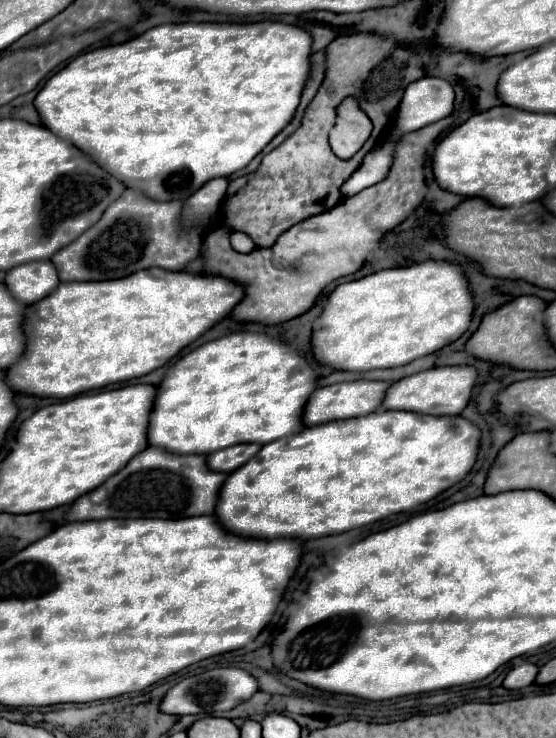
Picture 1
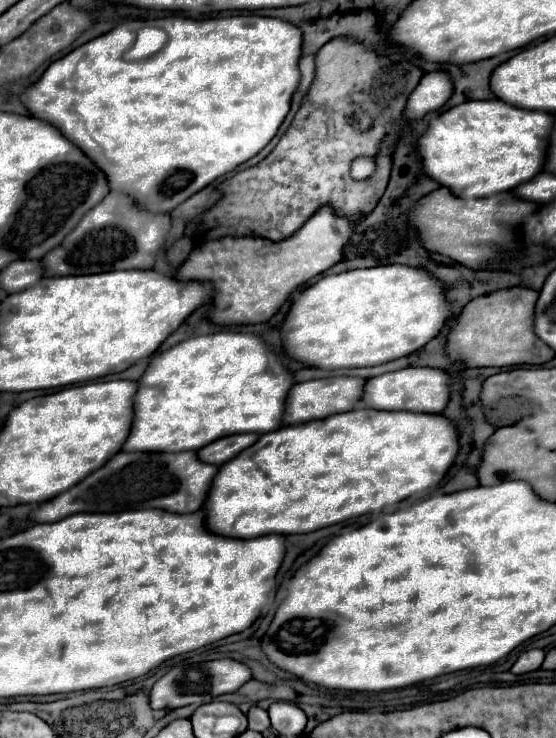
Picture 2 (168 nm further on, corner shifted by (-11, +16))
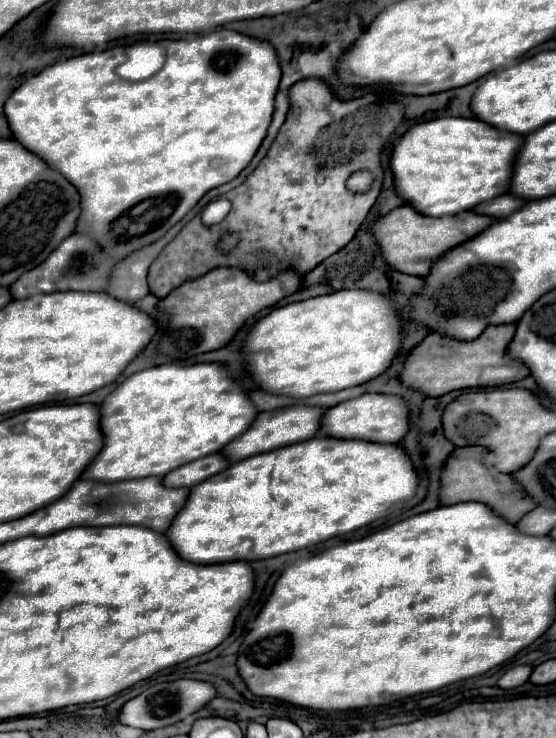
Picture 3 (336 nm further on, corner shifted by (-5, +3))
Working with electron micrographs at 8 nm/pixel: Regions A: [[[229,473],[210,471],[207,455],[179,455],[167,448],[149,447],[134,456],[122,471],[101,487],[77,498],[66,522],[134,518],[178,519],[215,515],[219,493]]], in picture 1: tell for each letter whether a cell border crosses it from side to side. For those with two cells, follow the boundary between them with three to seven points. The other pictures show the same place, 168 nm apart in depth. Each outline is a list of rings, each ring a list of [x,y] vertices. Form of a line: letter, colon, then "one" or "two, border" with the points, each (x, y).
A: one

